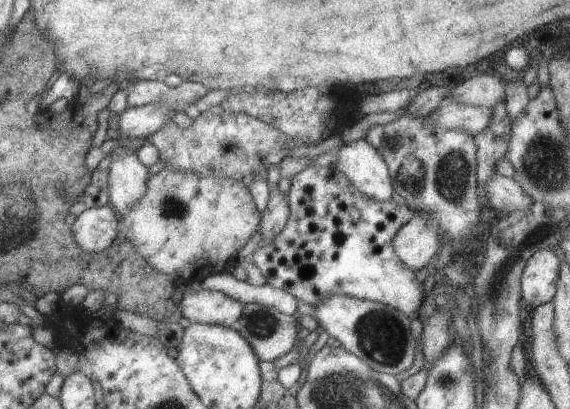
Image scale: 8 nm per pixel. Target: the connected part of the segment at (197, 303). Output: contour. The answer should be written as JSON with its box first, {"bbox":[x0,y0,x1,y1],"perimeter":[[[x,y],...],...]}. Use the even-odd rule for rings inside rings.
{"bbox":[178,290,243,327],"perimeter":[[[214,290],[183,294],[178,305],[181,315],[189,321],[189,324],[216,324],[230,327],[243,311],[243,303]]]}

